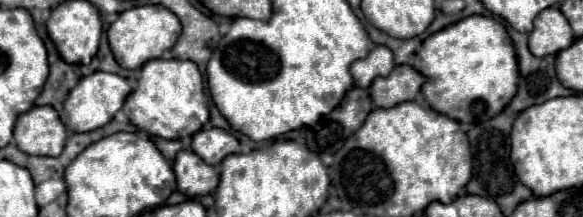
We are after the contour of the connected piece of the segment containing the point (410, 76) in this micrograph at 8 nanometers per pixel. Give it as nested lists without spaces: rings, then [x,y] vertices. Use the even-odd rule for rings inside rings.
[[[396,65],[390,75],[376,77],[368,91],[374,107],[390,107],[402,101],[412,101],[418,95],[422,83],[424,77],[416,69],[410,65]]]

